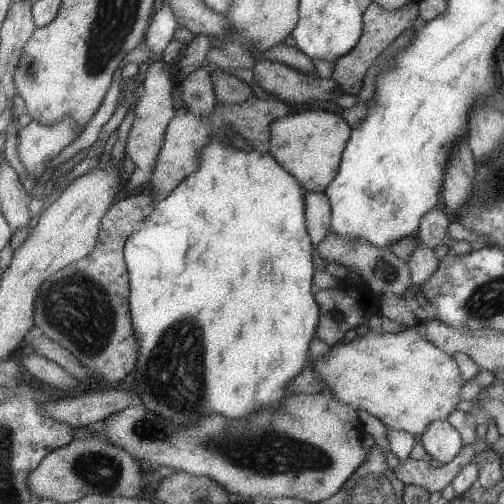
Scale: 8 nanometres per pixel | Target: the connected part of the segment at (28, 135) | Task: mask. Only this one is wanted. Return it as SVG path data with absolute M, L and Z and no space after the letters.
M69 116L53 126L34 119L21 123L16 151L31 176L40 178L48 164L79 136L75 122Z

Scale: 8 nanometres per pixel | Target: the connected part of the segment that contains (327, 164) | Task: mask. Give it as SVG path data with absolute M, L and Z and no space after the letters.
M307 108L297 114L277 118L268 127L266 151L296 182L310 193L322 193L339 172L341 150L351 137L351 130L334 111Z

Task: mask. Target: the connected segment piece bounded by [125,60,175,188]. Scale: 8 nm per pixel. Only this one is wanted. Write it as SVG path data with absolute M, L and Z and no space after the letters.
M162 60L153 62L142 77L142 92L137 98L134 108L135 118L132 120L125 145L125 152L134 164L133 171L129 176L129 188L136 188L143 182L148 182L151 178L153 164L155 164L156 154L163 142L165 128L175 113L175 108L170 99L173 82L167 72L168 66L165 65Z

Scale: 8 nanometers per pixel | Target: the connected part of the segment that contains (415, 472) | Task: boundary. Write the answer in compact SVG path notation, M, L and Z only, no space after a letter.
M481 440L462 446L461 450L442 466L429 466L429 462L407 458L404 464L398 464L394 475L398 482L404 485L415 484L429 493L439 492L452 481L463 466L473 460L475 454L483 450L484 443Z

